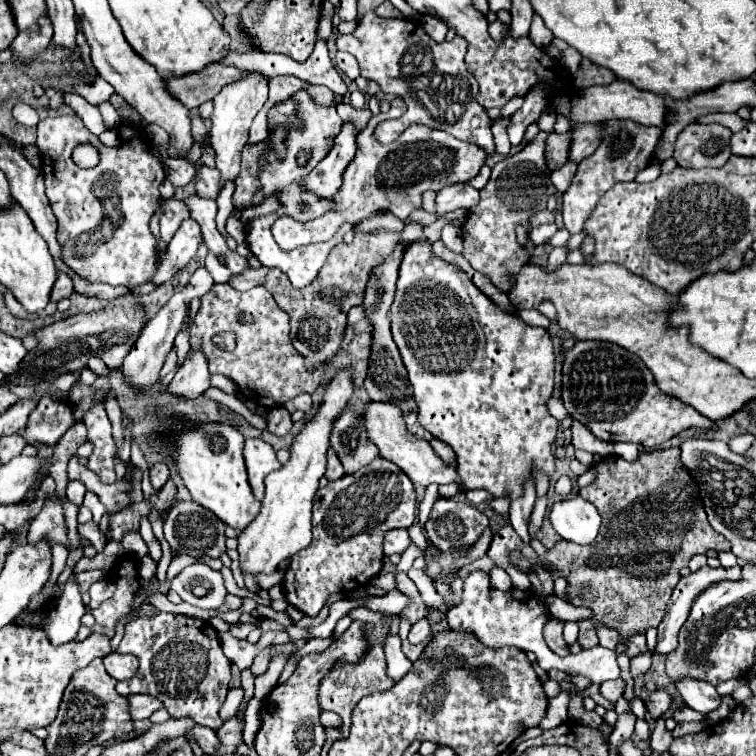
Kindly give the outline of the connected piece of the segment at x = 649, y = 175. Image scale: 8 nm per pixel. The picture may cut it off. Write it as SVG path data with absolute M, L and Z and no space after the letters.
M652 164L648 165L642 171L640 171L635 177L635 181L638 183L646 183L654 181L658 176L660 176L661 165L660 164Z

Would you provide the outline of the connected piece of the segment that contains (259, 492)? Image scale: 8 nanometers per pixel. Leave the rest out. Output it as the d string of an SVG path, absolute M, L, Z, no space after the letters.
M246 440L244 444L244 460L248 468L248 482L252 486L252 492L256 500L264 498L264 478L278 470L282 464L276 458L276 452L270 444L264 440Z

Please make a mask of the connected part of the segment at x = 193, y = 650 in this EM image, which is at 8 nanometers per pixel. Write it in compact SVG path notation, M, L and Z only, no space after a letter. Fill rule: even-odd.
M142 604L138 612L140 616L126 626L124 638L116 652L138 656L140 668L136 676L126 680L124 684L118 682L116 690L122 696L156 696L164 702L164 708L172 716L188 716L196 724L216 732L222 726L218 710L224 704L230 688L230 660L222 652L218 632L208 622L190 616L176 618L174 614L156 612L150 604ZM150 614L156 616L150 618Z

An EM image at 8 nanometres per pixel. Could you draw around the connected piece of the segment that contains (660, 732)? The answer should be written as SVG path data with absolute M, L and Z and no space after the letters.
M658 718L656 720L656 726L654 726L654 730L652 730L652 744L650 744L650 748L654 750L654 752L658 752L658 754L662 754L662 752L666 752L668 748L670 748L670 744L672 744L672 734L666 730L666 726L664 726L664 718Z

